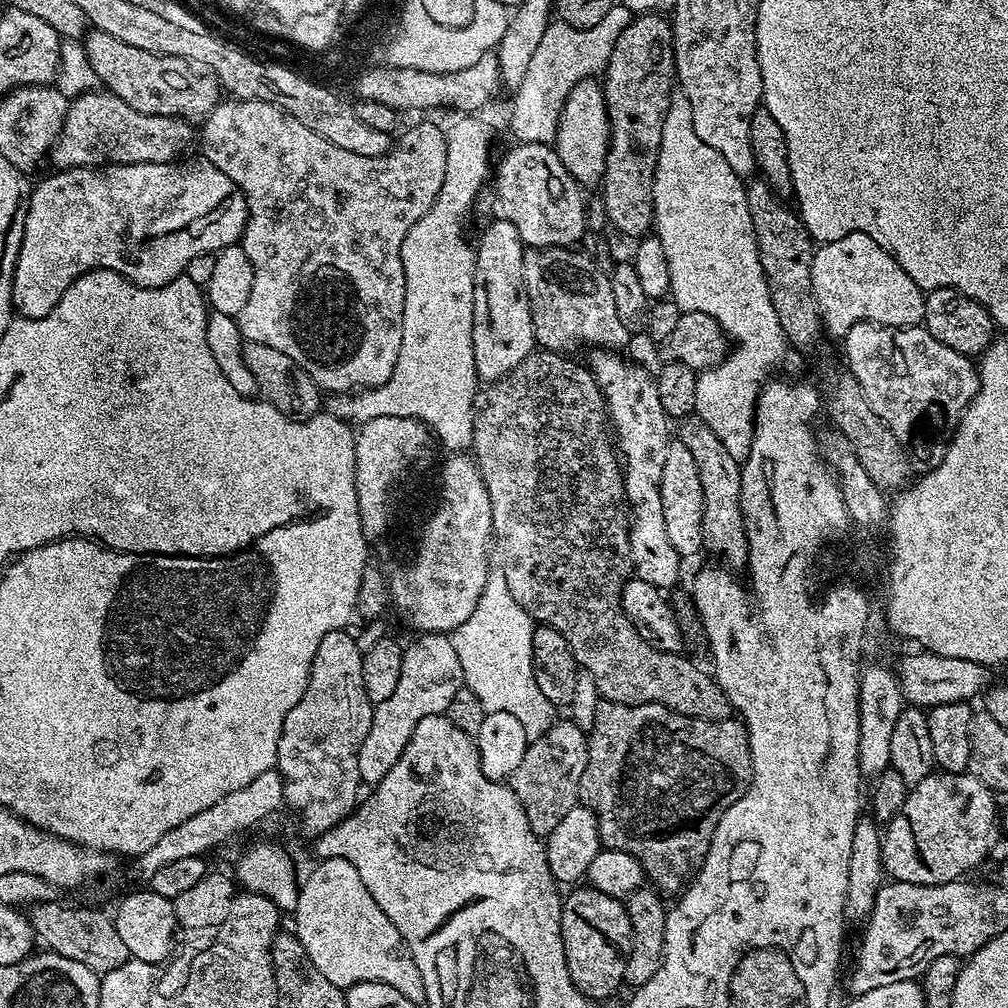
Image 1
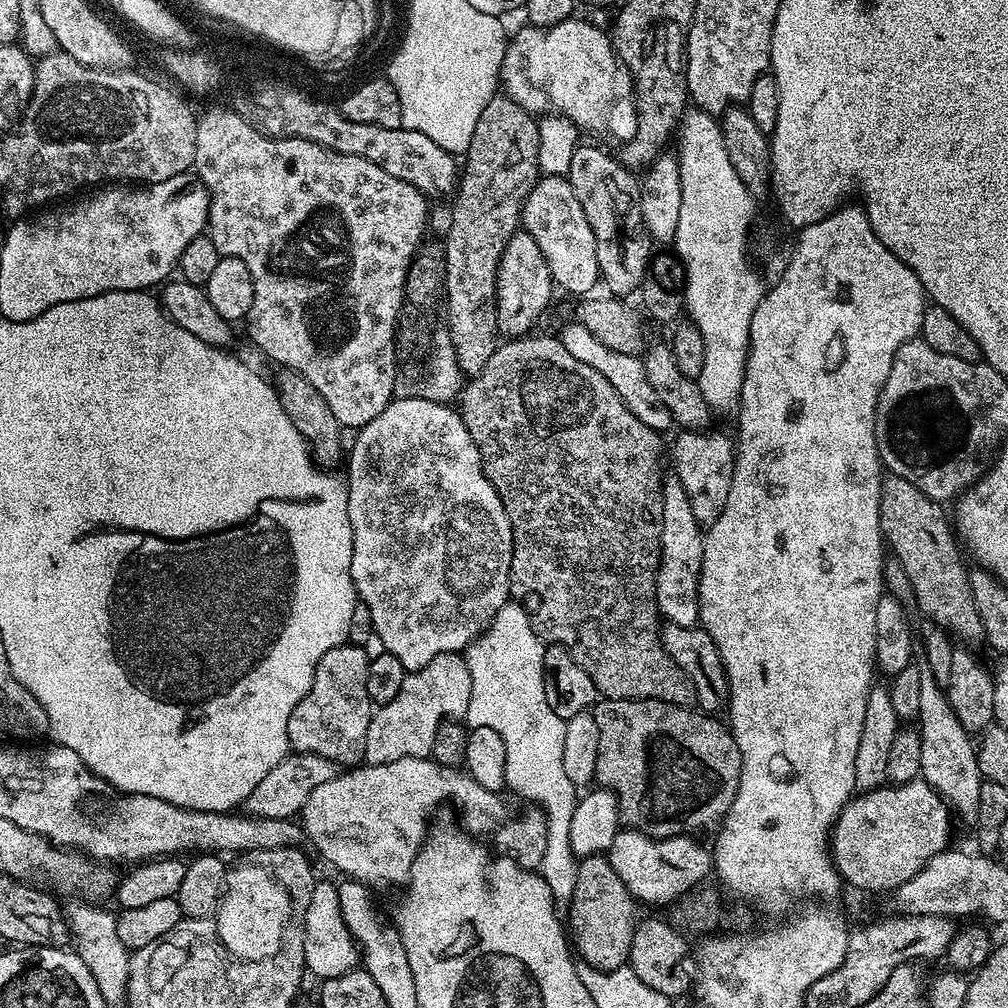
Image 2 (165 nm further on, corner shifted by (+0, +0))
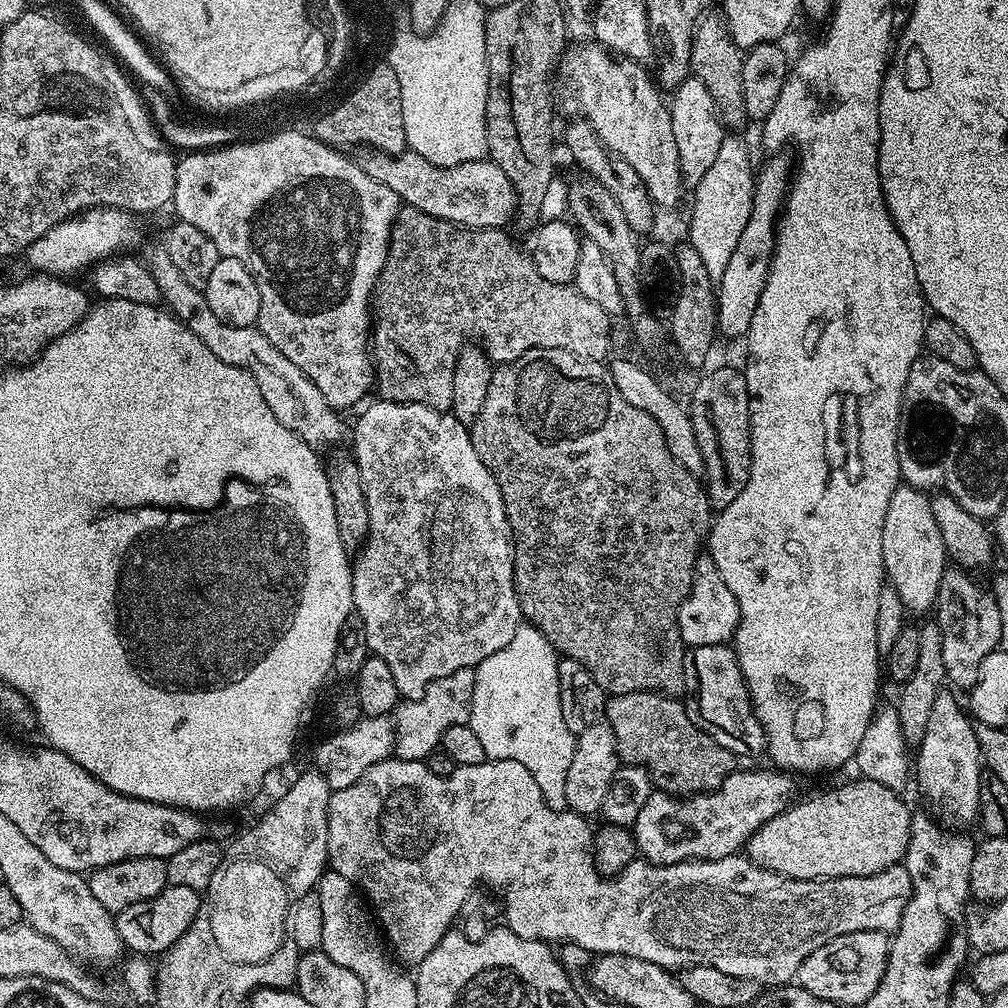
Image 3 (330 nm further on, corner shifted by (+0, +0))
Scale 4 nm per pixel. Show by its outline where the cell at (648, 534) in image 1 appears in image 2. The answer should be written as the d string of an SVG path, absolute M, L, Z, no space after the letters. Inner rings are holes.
M674 474L663 477L662 522L660 523L660 565L656 571L656 606L667 623L697 627L700 619L700 571L704 553L704 532L690 510L690 500L682 490L682 482Z

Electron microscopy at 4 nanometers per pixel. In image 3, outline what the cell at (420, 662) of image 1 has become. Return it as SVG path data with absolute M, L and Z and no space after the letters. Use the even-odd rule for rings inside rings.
M473 669L454 670L454 674L446 674L446 678L435 680L422 694L422 698L404 700L396 705L394 752L399 759L427 761L428 757L441 747L446 730L450 730L450 726L468 723L472 713L475 677Z

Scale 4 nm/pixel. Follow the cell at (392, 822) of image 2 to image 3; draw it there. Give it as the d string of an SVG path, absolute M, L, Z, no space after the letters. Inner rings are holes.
M389 758L370 766L370 770L366 770L366 774L362 774L362 778L358 778L358 782L354 782L354 786L346 786L333 791L328 803L328 862L331 871L358 886L359 891L366 897L383 935L390 941L390 948L395 959L404 966L409 966L408 964L419 966L426 958L426 954L430 954L430 950L434 950L434 946L438 946L440 939L455 925L452 923L455 922L456 915L458 915L457 920L461 915L460 907L463 906L464 899L471 894L472 887L479 880L485 880L488 884L501 884L504 887L502 916L504 912L505 918L508 919L505 920L506 927L514 934L527 940L545 942L556 940L555 942L560 944L577 944L590 954L609 956L616 952L620 956L642 958L646 962L654 962L669 970L683 970L692 964L705 964L706 966L714 966L714 970L734 974L738 978L750 978L761 986L787 985L795 977L802 962L806 962L806 958L810 954L814 954L814 950L818 950L818 946L839 936L855 932L895 933L900 924L900 916L904 913L904 907L908 904L912 893L910 874L904 868L903 863L895 864L878 874L870 874L869 876L843 876L833 880L795 880L789 876L780 876L776 872L759 868L744 854L727 856L717 860L687 860L677 864L652 864L648 860L637 858L630 862L630 866L626 866L615 876L601 876L596 870L594 828L593 825L588 824L591 823L585 817L578 815L577 812L549 806L546 798L542 798L542 790L538 790L538 782L534 782L534 774L530 774L530 770L526 770L526 766L522 766L522 762L487 759L483 764L458 766L454 770L454 774L449 776L436 776L428 769L427 763L423 760Z

